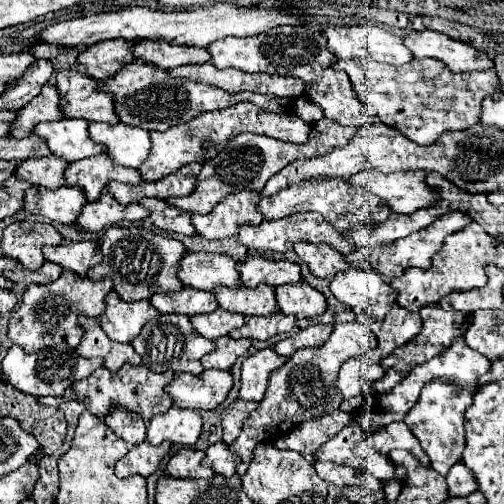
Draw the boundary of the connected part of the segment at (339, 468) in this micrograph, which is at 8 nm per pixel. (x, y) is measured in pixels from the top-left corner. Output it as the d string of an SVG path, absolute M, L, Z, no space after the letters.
M317 462L314 468L322 480L332 482L336 486L354 486L362 478L360 470L352 470L352 468L332 462Z

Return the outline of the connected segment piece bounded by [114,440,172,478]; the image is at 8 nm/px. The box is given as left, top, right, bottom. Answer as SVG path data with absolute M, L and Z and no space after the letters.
M144 440L140 444L132 446L128 450L128 454L118 460L114 474L118 478L128 478L128 476L134 476L134 474L150 476L152 472L156 472L160 460L168 454L170 446L172 446L170 442L162 442L162 444L154 446L148 440Z

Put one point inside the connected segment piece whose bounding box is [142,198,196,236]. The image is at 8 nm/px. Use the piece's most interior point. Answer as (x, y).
(163, 216)

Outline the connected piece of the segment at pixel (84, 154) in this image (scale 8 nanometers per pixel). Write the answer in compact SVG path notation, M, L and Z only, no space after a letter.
M76 118L42 122L40 126L36 126L34 134L42 136L48 142L52 154L66 158L68 162L76 162L106 152L104 144L98 144L90 138L88 124L90 124L88 120L76 120Z

